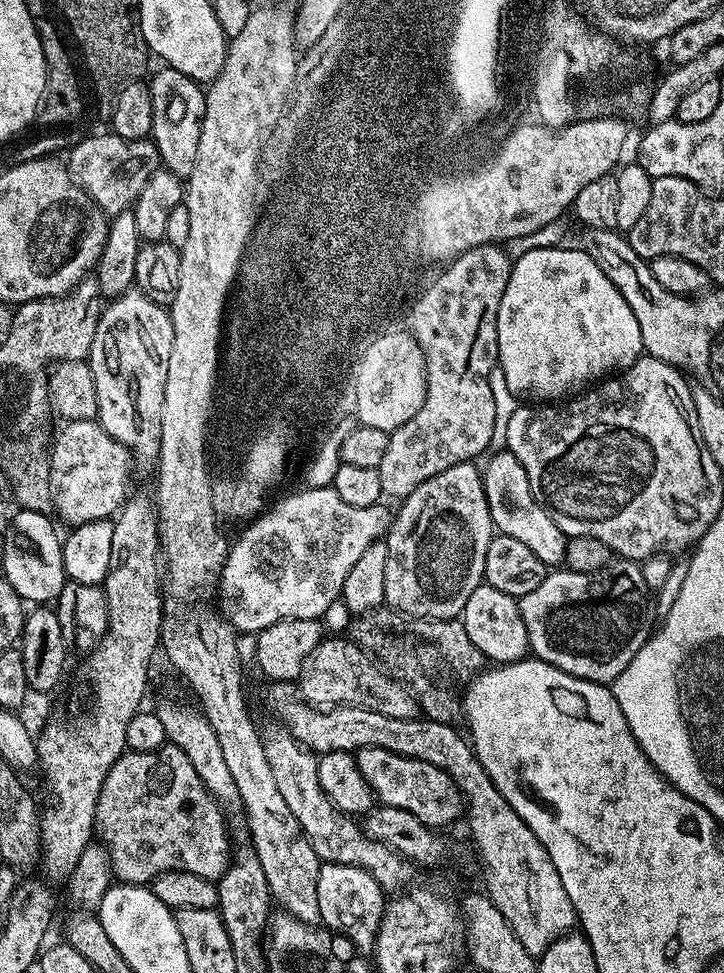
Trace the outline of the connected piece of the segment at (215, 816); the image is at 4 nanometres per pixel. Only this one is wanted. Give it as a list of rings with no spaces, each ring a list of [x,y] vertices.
[[[169,744],[153,752],[128,750],[120,756],[103,780],[95,822],[97,837],[108,849],[112,874],[119,883],[147,885],[168,872],[196,874],[216,882],[231,864],[232,841],[224,826],[223,809],[206,790],[190,758]]]

